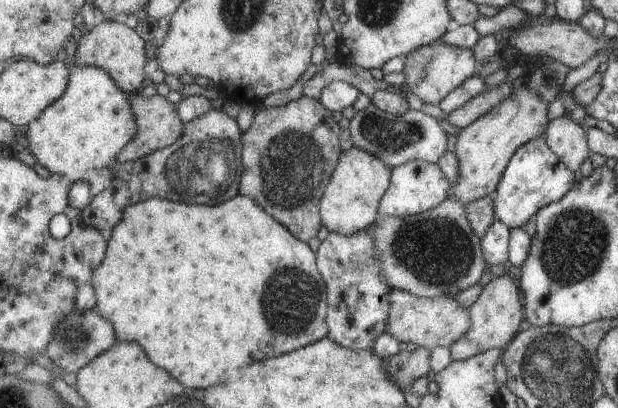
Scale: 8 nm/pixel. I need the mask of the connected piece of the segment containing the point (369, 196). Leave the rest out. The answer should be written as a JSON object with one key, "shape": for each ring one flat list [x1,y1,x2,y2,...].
{"shape":[[352,145,339,159,338,166,321,196,321,225,329,233,336,232,347,236,371,224,377,218,379,199,389,186,390,170,378,156]]}

